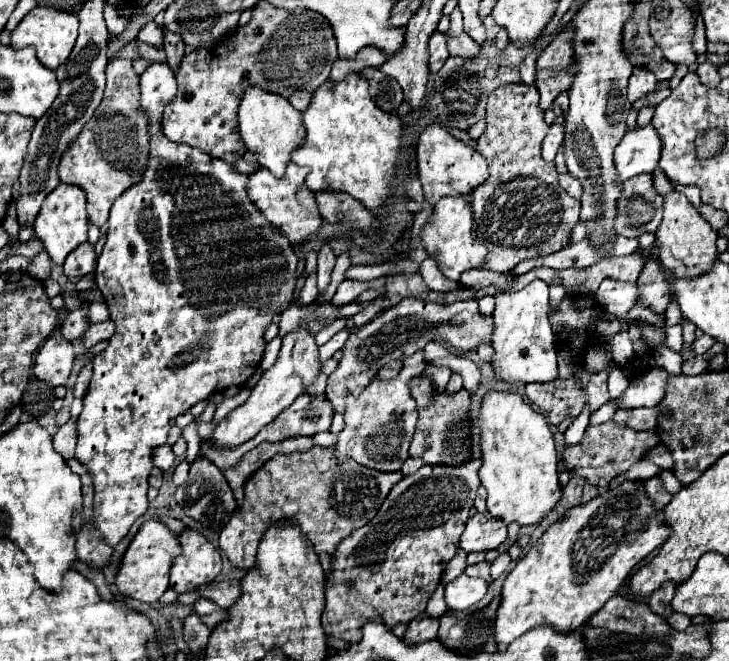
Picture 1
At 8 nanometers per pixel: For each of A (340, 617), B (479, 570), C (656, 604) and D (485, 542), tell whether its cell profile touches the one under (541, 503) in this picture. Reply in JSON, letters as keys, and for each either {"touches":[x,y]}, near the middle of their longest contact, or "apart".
{"A":{"touches":[477,472]},"B":"apart","C":"apart","D":{"touches":[497,516]}}

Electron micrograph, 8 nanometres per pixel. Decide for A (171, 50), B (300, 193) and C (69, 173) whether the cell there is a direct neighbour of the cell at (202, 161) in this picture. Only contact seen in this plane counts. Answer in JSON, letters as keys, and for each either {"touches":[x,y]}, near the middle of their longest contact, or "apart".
{"A":{"touches":[170,67]},"B":{"touches":[264,214]},"C":{"touches":[148,149]}}

